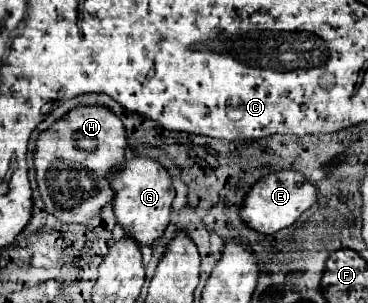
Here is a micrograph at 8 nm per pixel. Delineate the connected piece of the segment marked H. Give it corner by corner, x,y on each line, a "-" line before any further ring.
76,107
58,123
54,123
48,131
38,137
34,165
36,165
36,179
40,185
40,195
46,205
46,211
58,217
62,223
86,223
100,209
112,201
112,189
108,175
112,169
120,169
126,157
126,133
122,121
108,111
106,107

